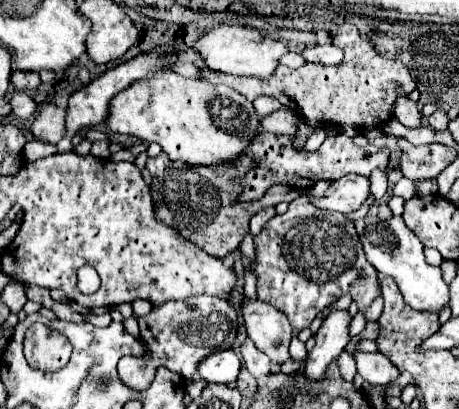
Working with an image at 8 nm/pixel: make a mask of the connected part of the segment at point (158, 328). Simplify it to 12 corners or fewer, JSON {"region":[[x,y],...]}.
{"region":[[202,294],[168,300],[138,318],[150,355],[124,356],[128,388],[158,366],[190,380],[196,362],[230,348],[238,312]]}

